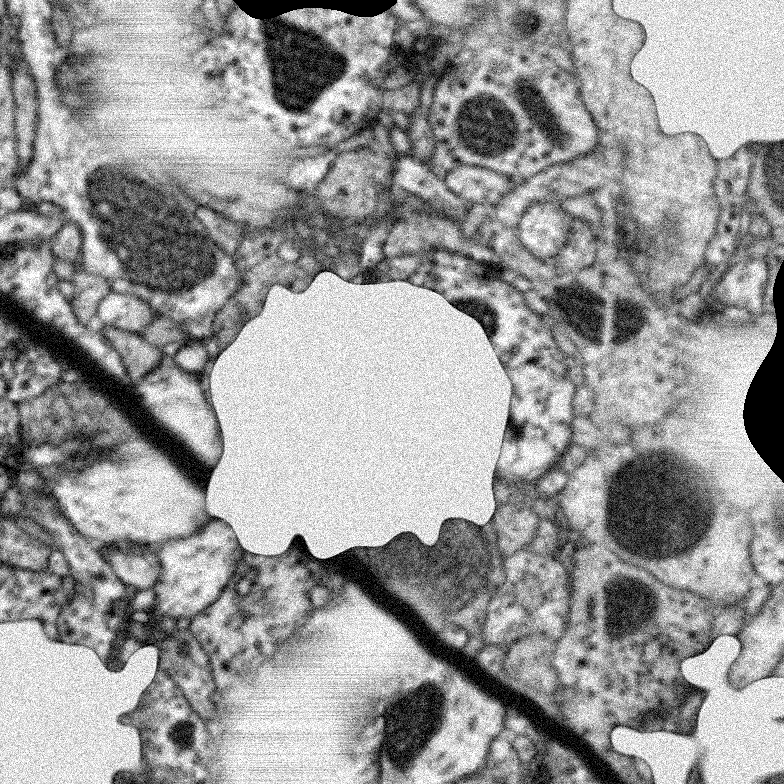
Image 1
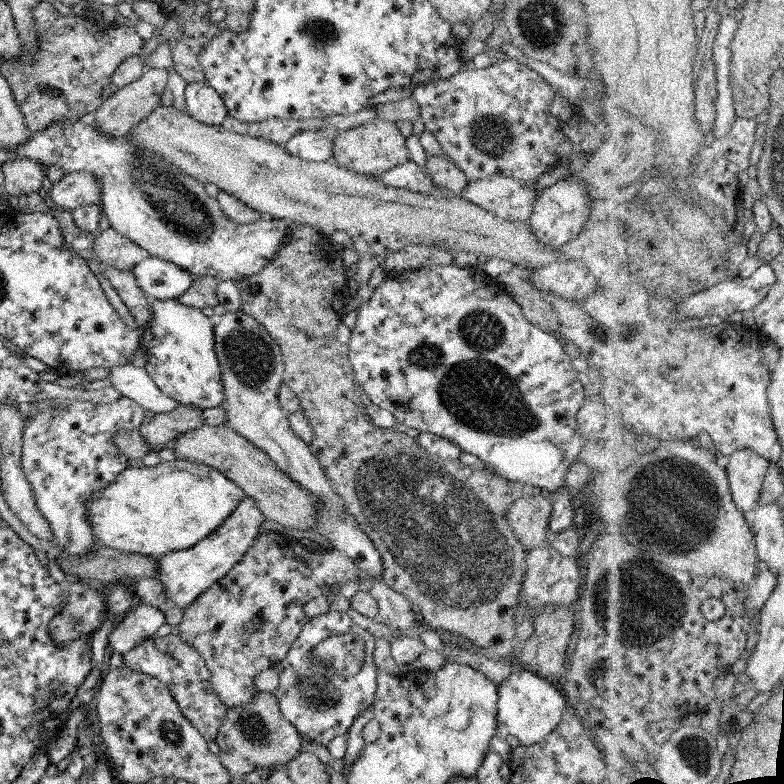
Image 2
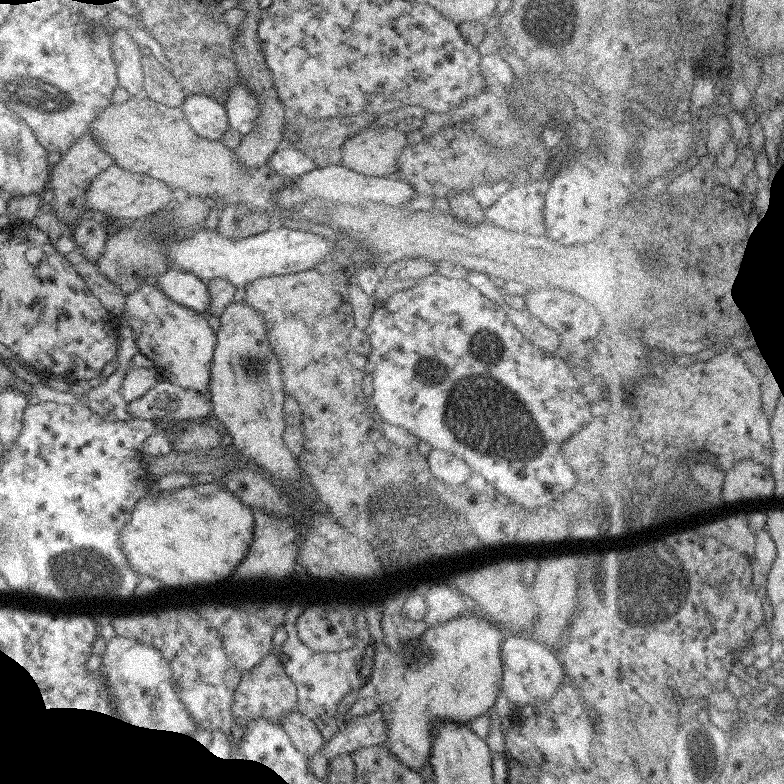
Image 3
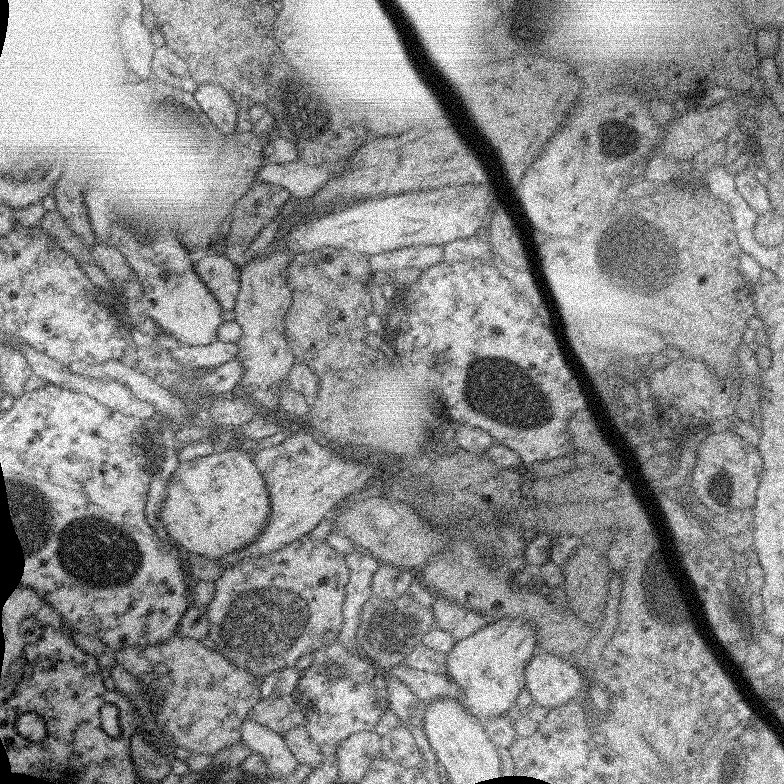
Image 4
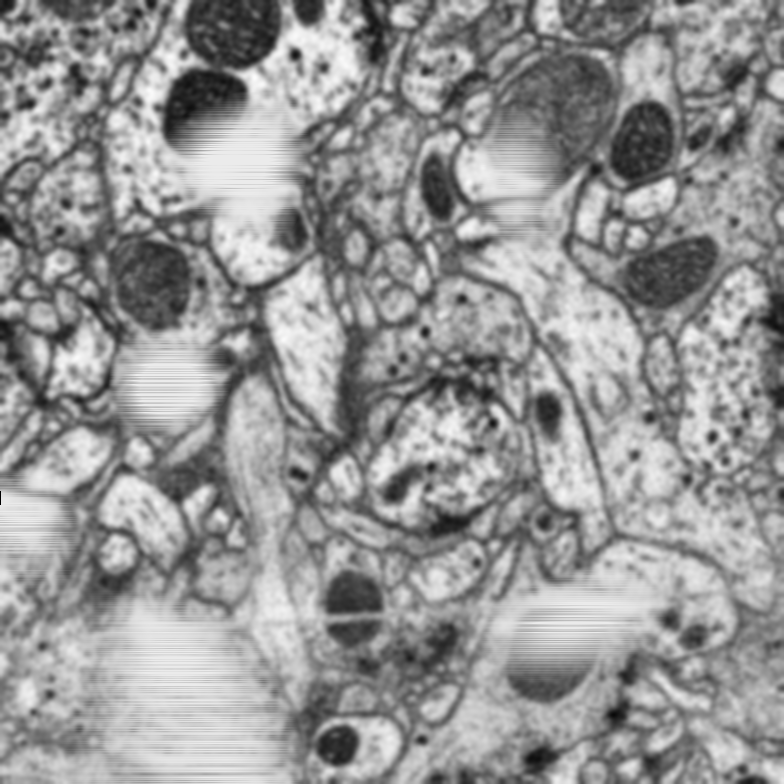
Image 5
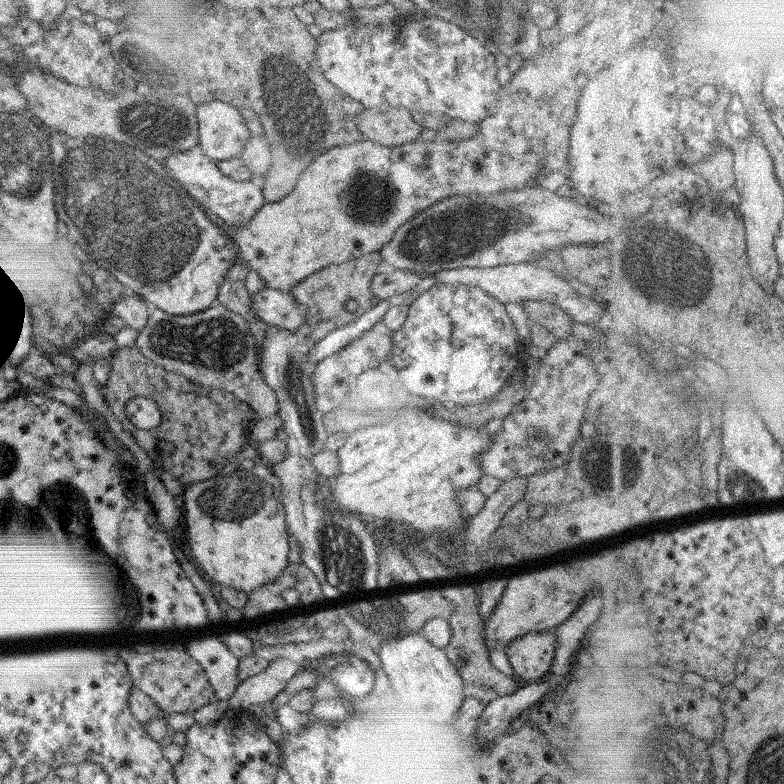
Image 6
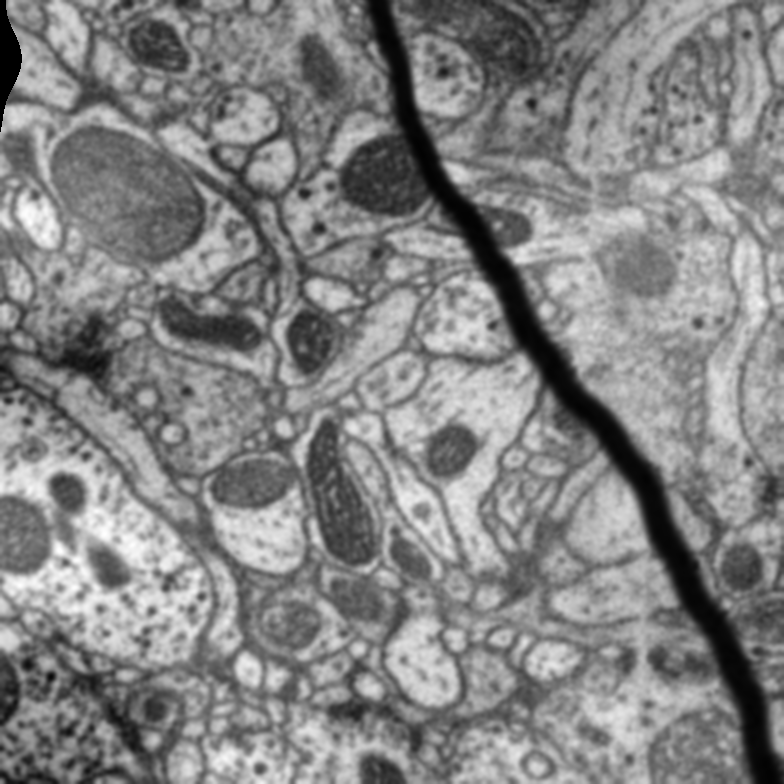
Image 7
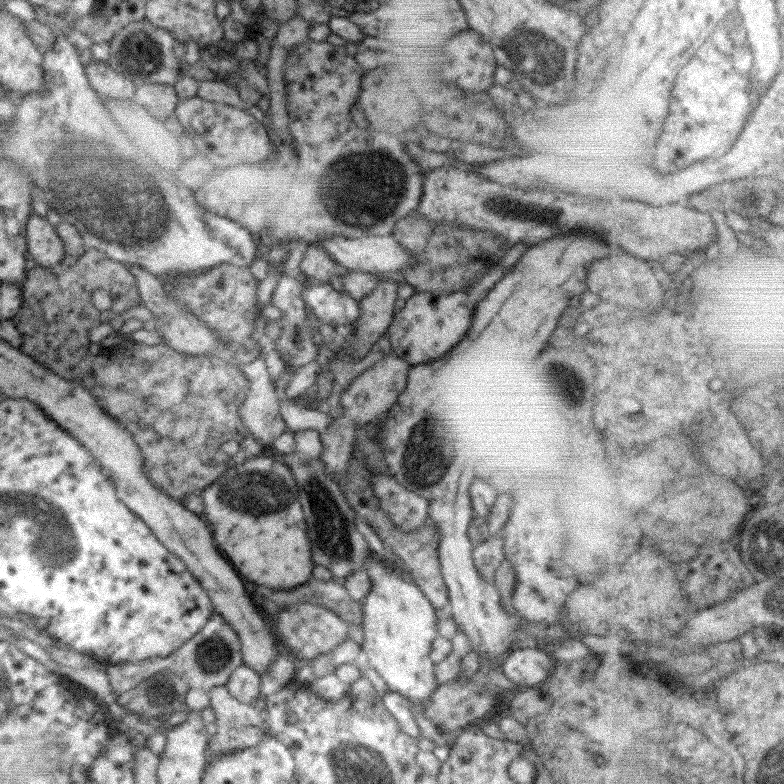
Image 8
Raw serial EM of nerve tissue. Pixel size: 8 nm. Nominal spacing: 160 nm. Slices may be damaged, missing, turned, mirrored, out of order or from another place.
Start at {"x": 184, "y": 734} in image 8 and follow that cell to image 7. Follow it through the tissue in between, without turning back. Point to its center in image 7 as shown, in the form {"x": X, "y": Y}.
{"x": 183, "y": 765}

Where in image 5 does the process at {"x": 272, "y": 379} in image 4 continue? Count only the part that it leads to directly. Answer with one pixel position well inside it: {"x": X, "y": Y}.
{"x": 649, "y": 491}

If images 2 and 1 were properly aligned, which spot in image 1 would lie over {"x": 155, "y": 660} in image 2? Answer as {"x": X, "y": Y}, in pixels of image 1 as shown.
{"x": 170, "y": 656}

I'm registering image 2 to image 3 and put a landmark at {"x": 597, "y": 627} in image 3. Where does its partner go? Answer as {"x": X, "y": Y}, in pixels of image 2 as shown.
{"x": 599, "y": 650}

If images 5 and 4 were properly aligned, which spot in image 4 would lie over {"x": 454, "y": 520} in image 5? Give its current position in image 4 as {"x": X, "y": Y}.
{"x": 542, "y": 329}

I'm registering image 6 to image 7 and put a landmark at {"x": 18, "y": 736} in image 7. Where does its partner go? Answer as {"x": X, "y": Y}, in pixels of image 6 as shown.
{"x": 11, "y": 710}

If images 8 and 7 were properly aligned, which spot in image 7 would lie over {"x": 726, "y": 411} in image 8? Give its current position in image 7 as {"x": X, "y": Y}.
{"x": 698, "y": 425}

